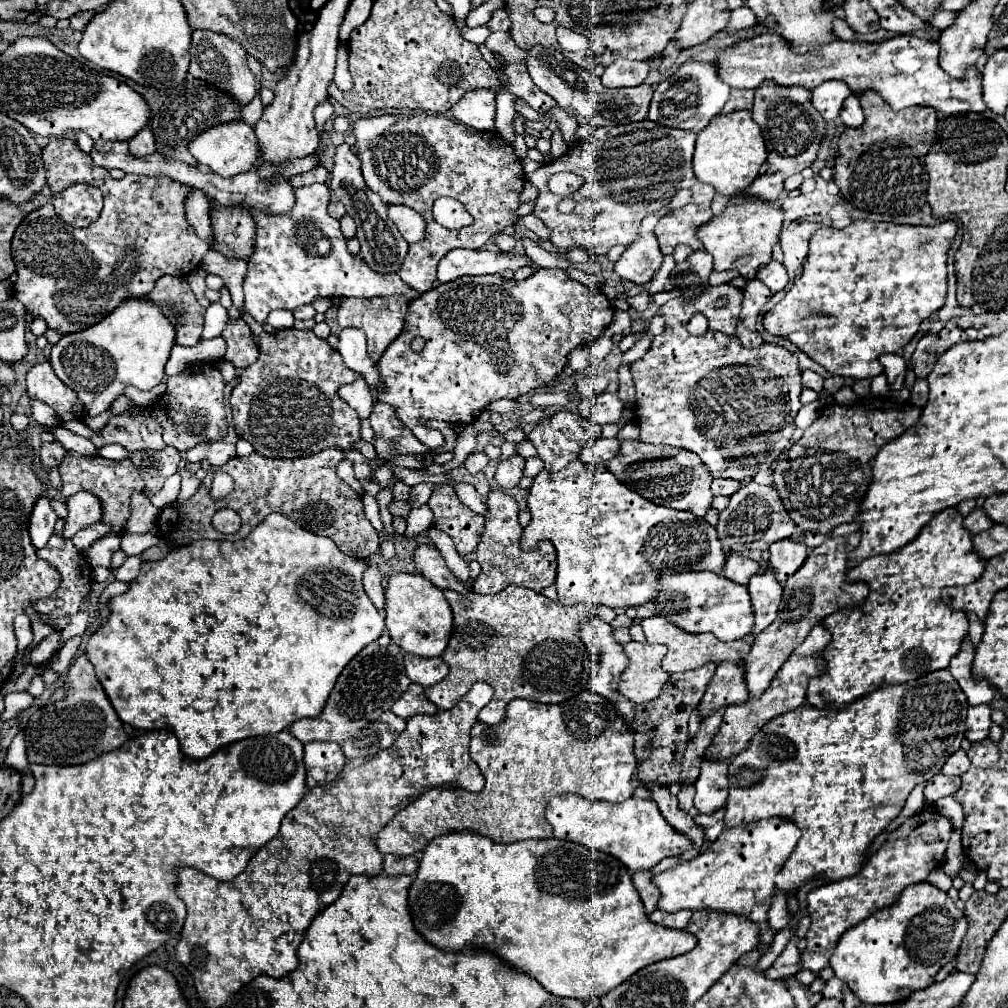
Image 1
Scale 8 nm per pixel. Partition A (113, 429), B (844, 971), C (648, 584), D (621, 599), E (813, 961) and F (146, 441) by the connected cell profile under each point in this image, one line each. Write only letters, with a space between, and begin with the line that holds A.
A F
B
C D
E

